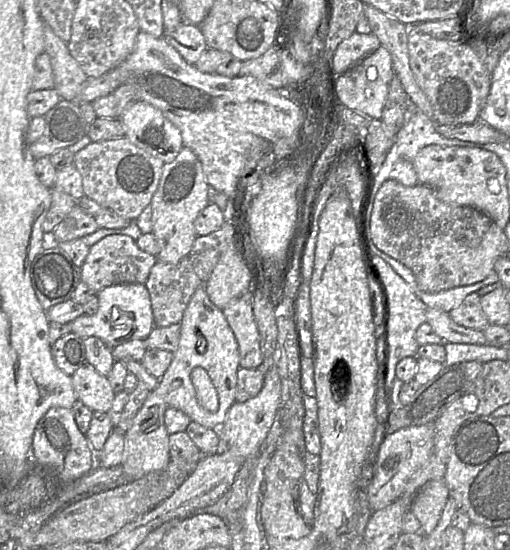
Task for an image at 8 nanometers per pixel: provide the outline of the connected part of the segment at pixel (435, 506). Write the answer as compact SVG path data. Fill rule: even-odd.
M443 479L426 482L413 497L409 511L421 524L422 534L430 534L437 526L450 498L450 490Z

